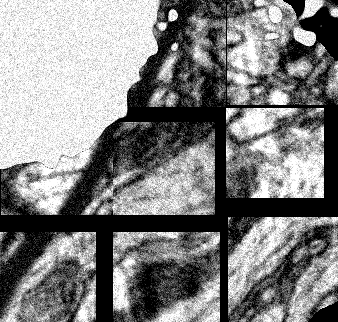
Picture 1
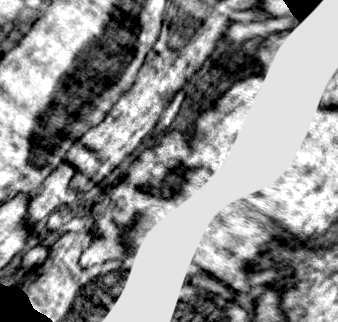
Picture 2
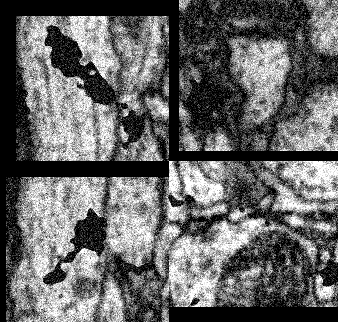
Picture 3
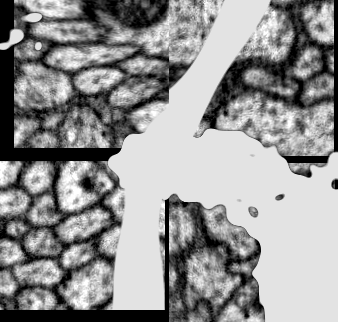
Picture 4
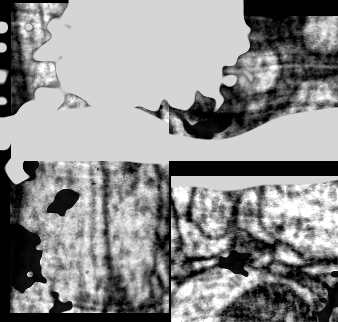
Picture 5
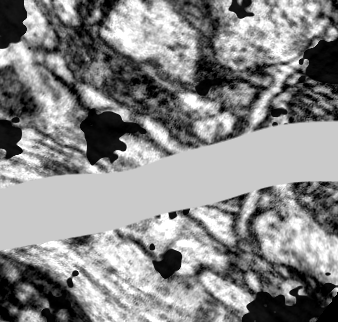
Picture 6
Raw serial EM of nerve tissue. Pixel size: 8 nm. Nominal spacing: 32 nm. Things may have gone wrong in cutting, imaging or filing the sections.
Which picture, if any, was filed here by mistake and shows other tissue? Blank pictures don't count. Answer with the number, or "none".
4

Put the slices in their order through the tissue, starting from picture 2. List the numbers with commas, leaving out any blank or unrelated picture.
2, 1, 6, 3, 5

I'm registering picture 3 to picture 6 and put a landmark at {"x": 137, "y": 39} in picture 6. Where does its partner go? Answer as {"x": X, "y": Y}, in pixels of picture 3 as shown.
{"x": 245, "y": 67}

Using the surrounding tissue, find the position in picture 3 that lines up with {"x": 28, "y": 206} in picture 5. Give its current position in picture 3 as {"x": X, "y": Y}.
{"x": 26, "y": 201}

